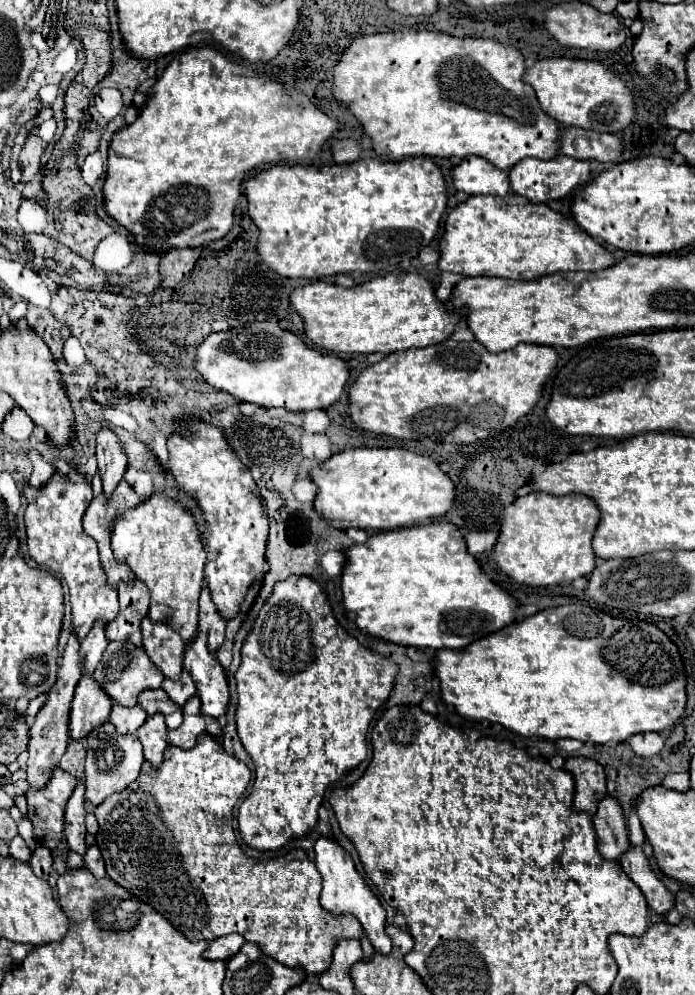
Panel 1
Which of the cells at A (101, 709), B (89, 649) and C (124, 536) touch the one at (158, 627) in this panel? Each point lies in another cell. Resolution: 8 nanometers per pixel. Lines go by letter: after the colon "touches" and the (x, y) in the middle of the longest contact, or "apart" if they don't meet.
A: apart
B: apart
C: touches (169, 626)

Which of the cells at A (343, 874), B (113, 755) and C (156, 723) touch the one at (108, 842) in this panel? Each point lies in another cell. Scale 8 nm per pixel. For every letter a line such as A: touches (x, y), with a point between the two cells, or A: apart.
A: touches (326, 908)
B: touches (125, 787)
C: touches (161, 763)

